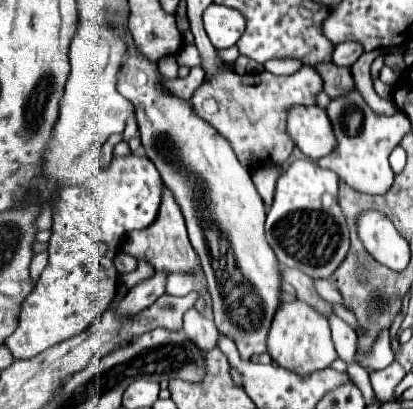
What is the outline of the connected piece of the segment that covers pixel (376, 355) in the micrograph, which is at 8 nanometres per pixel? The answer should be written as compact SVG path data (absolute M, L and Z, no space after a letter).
M384 330L376 342L378 342L378 344L374 344L374 350L370 352L370 356L360 356L360 354L356 354L356 362L358 362L360 366L370 366L370 368L380 370L380 368L386 368L386 366L390 366L390 364L394 362L394 352L392 352L392 348L390 348L388 330Z

